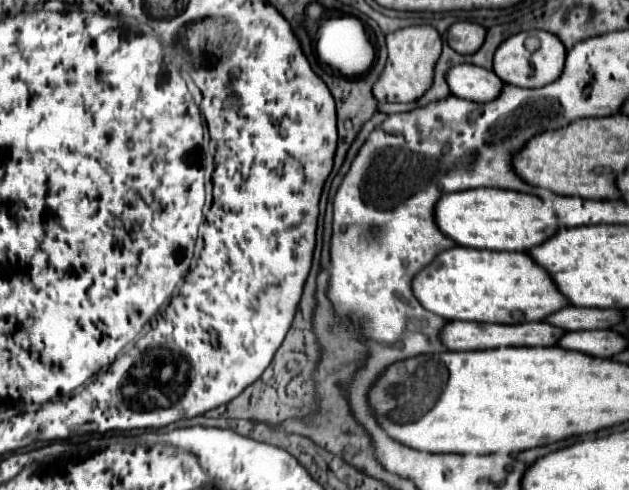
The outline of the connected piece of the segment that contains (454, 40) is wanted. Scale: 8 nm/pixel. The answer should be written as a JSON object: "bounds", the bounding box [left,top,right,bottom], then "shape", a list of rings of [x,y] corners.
{"bounds":[446,21,486,55],"shape":[[[458,21],[458,23],[450,25],[450,29],[446,33],[446,41],[454,51],[468,55],[468,53],[476,51],[476,47],[480,47],[480,43],[484,43],[484,35],[486,35],[486,29],[480,27],[478,23]]]}

